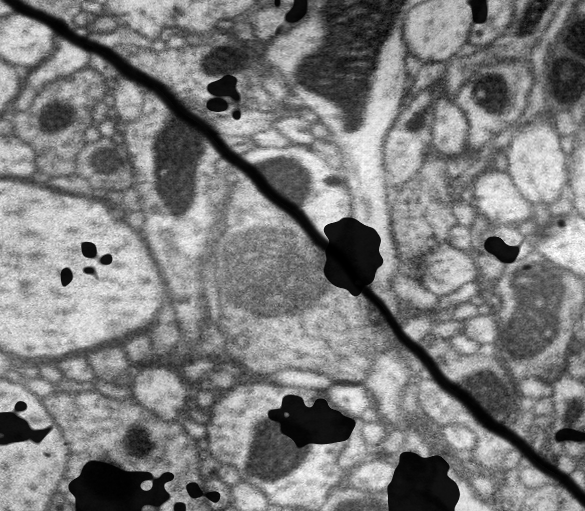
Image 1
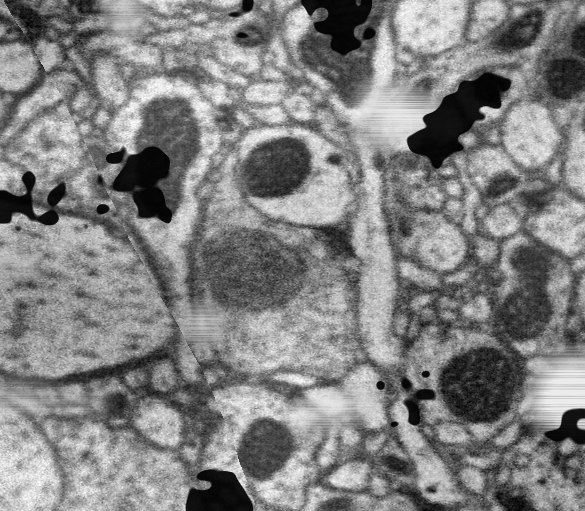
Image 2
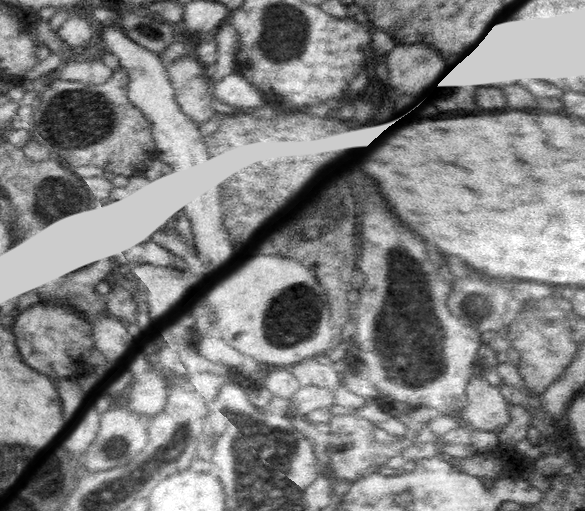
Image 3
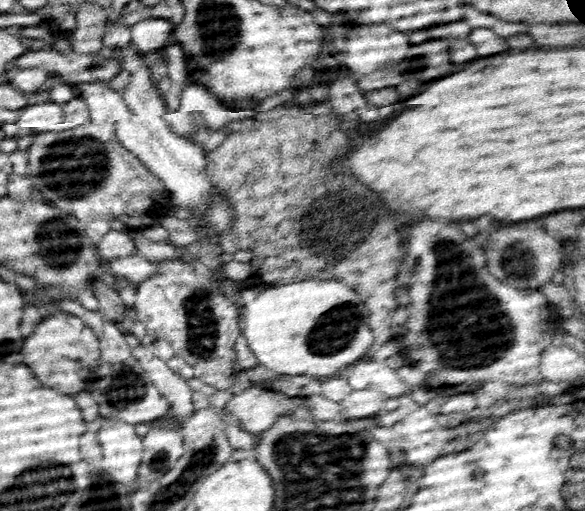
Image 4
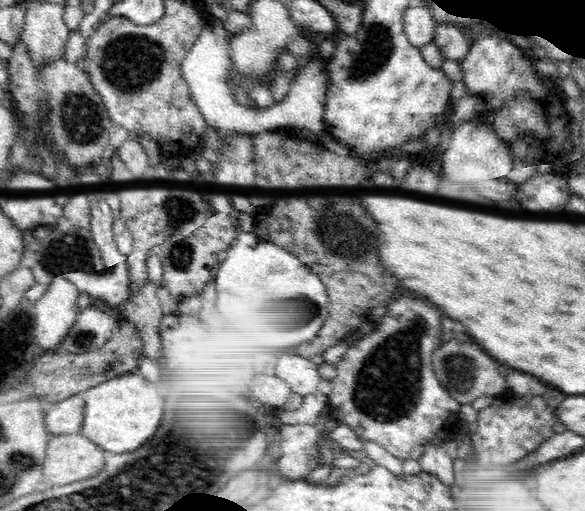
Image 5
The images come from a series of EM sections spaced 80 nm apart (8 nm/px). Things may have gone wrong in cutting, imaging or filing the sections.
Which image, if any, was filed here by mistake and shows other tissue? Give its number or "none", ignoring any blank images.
none

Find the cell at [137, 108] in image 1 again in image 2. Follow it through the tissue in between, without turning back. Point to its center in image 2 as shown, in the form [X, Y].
[111, 84]

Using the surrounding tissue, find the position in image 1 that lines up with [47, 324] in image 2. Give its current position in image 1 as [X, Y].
[43, 309]

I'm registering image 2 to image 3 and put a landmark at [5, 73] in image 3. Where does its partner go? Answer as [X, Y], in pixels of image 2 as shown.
[545, 447]

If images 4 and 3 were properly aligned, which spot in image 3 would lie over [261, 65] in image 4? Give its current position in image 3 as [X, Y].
[313, 68]

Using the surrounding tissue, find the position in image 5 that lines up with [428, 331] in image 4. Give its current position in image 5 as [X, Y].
[360, 360]

